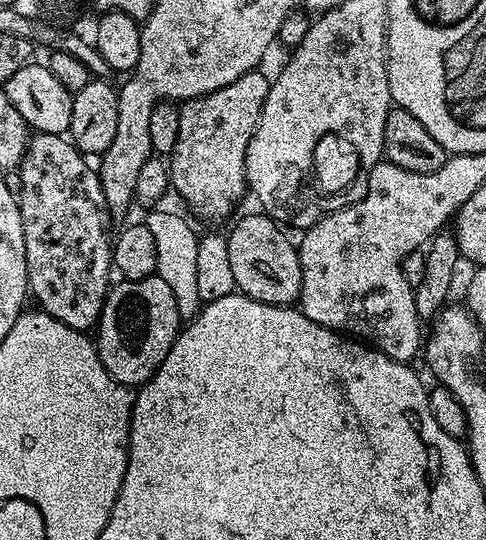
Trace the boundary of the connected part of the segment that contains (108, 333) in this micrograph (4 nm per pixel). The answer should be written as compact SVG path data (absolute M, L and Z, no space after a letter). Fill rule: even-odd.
M154 274L142 280L122 279L117 283L106 294L101 318L95 325L97 353L113 380L126 386L140 386L153 377L163 362L183 321L175 294L171 294L171 286L163 278Z

